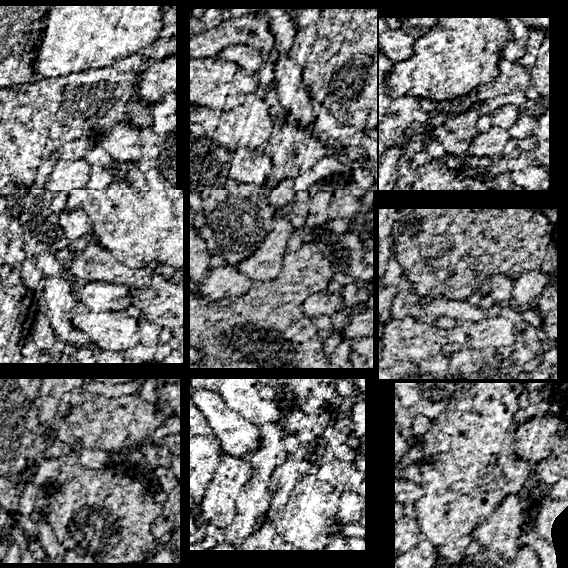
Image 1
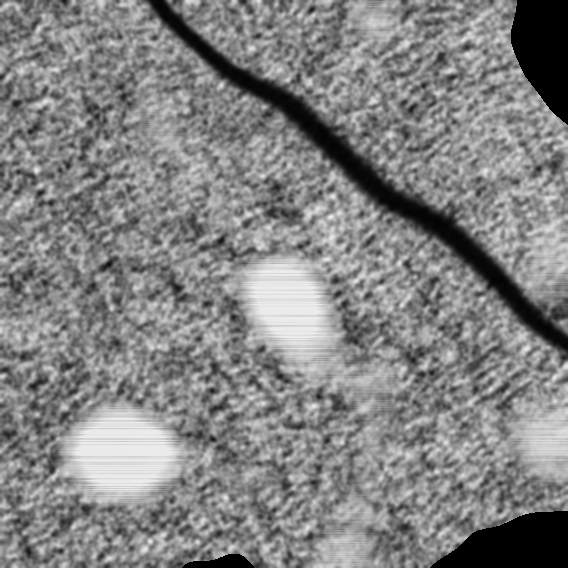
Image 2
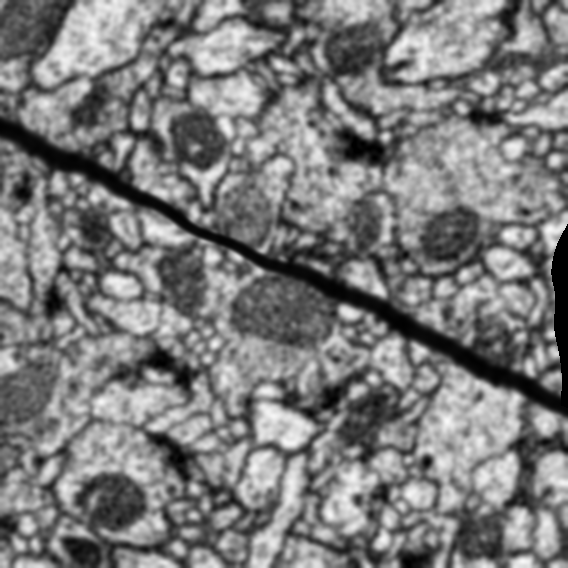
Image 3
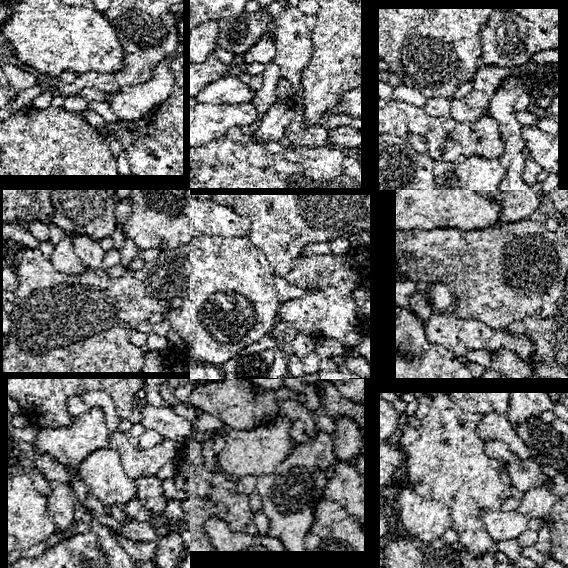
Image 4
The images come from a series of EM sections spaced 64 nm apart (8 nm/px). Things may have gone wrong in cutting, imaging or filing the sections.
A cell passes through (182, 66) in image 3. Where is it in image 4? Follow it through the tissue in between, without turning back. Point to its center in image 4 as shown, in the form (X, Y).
(304, 426)

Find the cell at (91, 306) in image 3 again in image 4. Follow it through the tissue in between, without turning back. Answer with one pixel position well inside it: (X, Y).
(196, 126)

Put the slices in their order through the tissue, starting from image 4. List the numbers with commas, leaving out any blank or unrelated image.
4, 3, 2, 1

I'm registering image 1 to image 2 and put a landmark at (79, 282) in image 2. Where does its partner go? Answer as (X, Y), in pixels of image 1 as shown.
(22, 282)

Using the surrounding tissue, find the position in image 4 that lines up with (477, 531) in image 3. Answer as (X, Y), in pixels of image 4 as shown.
(449, 565)

